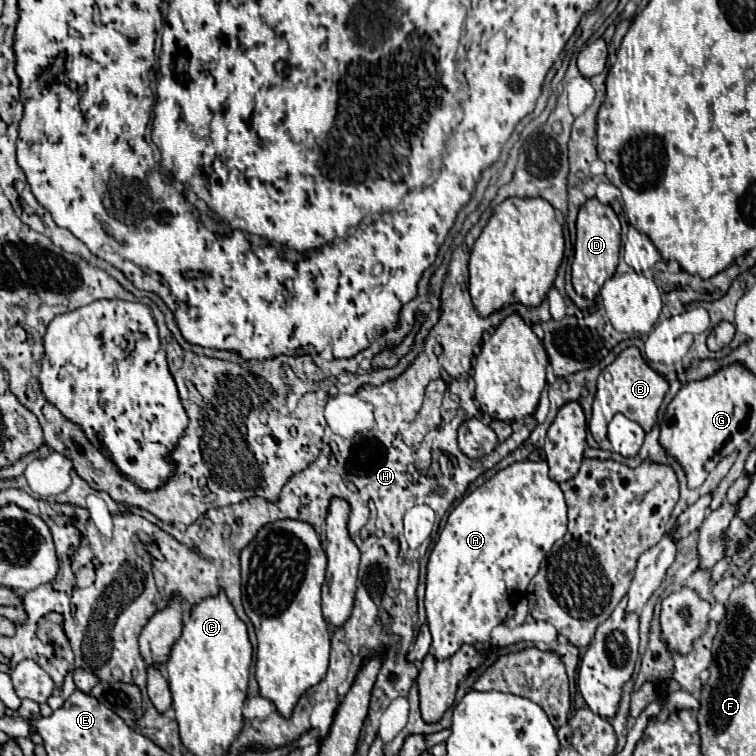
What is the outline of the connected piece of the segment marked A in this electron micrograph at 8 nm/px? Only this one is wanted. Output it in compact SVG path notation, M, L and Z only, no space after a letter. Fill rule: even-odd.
M546 461L514 463L466 495L448 515L448 521L428 559L424 607L432 633L432 657L442 661L454 655L462 645L488 641L492 629L500 625L508 611L526 595L526 587L538 573L542 559L564 533L566 503L560 485L548 477Z

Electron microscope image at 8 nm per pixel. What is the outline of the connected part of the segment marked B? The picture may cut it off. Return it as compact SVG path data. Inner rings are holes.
M636 347L624 349L616 357L616 361L612 365L608 365L598 377L596 399L600 401L602 409L592 407L592 419L588 423L594 441L602 443L606 439L606 421L610 421L616 413L622 413L622 415L634 419L644 431L650 431L652 425L656 423L656 415L658 415L658 409L662 405L666 391L668 391L668 381L648 367L648 363L642 359L640 351Z

